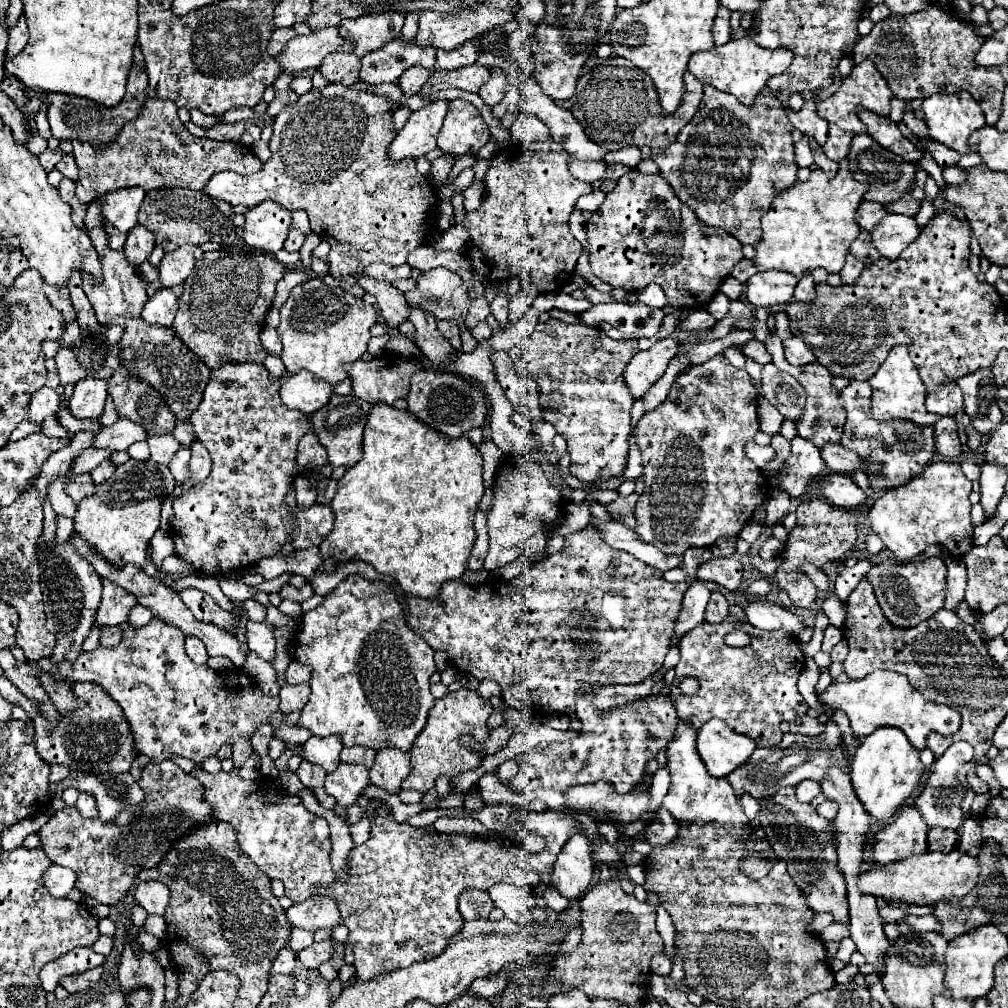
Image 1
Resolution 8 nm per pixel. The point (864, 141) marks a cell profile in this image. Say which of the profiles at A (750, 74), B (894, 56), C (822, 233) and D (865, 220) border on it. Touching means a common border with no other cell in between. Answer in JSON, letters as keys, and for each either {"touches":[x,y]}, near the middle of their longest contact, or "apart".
{"A":"apart","B":"apart","C":{"touches":[858,180]},"D":{"touches":[875,201]}}

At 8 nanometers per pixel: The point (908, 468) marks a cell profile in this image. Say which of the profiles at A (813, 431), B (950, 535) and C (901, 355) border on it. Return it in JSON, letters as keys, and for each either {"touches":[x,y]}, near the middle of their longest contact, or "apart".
{"A":{"touches":[845,415]},"B":{"touches":[909,480]},"C":{"touches":[894,419]}}

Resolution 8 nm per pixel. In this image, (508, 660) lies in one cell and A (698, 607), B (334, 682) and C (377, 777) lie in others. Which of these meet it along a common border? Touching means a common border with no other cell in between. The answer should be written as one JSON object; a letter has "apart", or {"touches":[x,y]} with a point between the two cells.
{"A":{"touches":[679,612]},"B":{"touches":[413,630]},"C":"apart"}

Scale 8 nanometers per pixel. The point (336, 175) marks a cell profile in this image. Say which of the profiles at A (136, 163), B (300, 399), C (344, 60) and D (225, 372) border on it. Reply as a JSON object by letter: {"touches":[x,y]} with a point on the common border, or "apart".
{"A":{"touches":[233,171]},"B":"apart","C":{"touches":[340,83]},"D":"apart"}

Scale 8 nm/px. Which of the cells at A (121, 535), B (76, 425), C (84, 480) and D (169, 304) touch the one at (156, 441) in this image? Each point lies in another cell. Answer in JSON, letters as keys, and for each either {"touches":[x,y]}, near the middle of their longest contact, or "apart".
{"A":{"touches":[157,462]},"B":"apart","C":"apart","D":"apart"}

